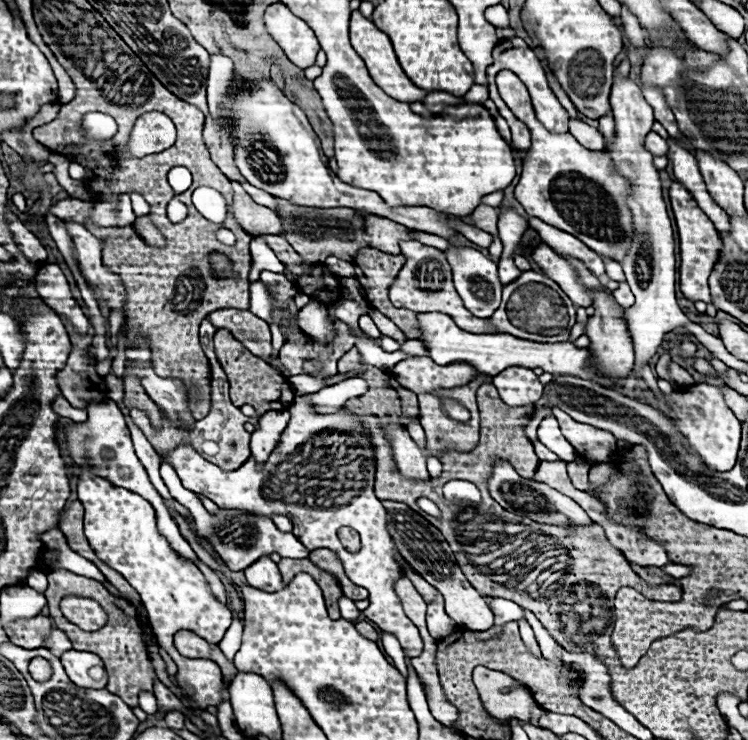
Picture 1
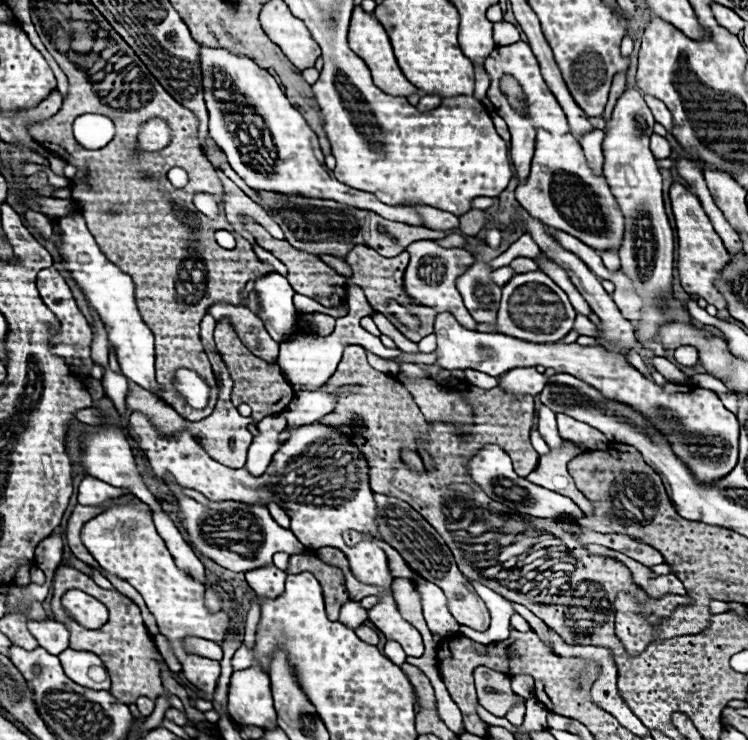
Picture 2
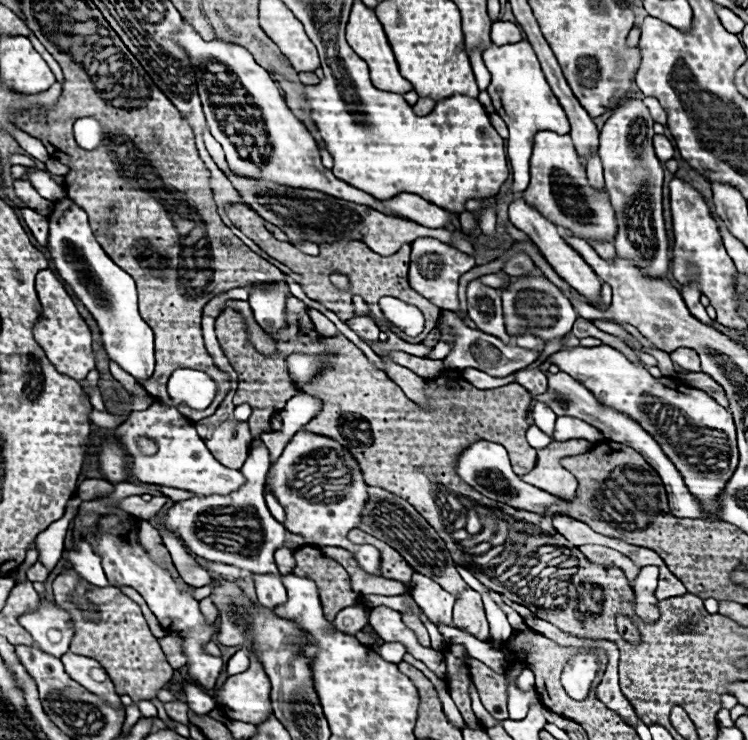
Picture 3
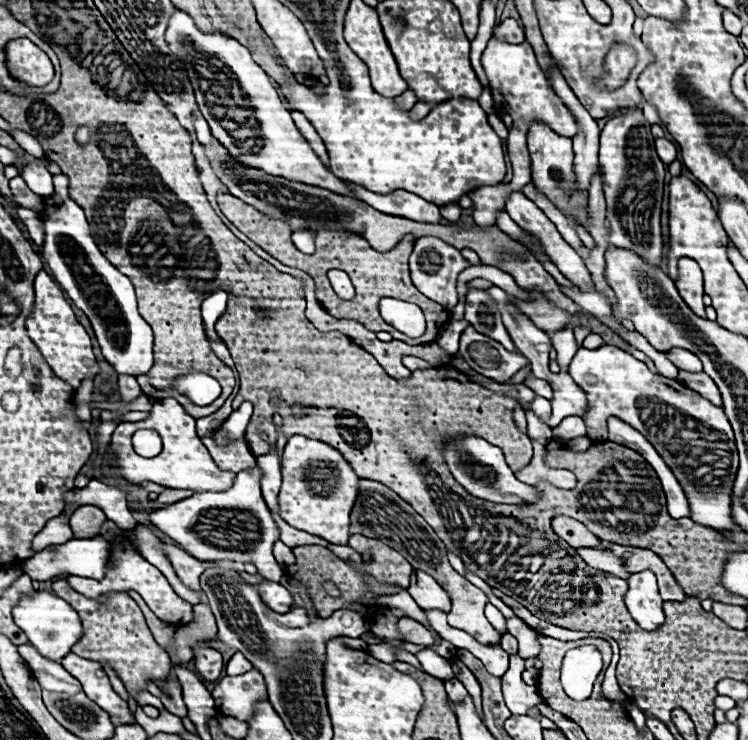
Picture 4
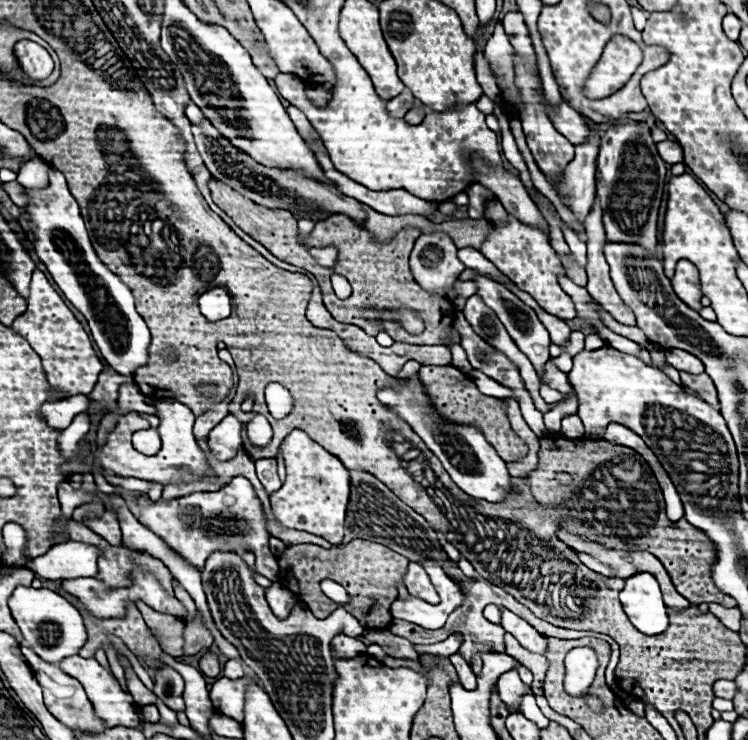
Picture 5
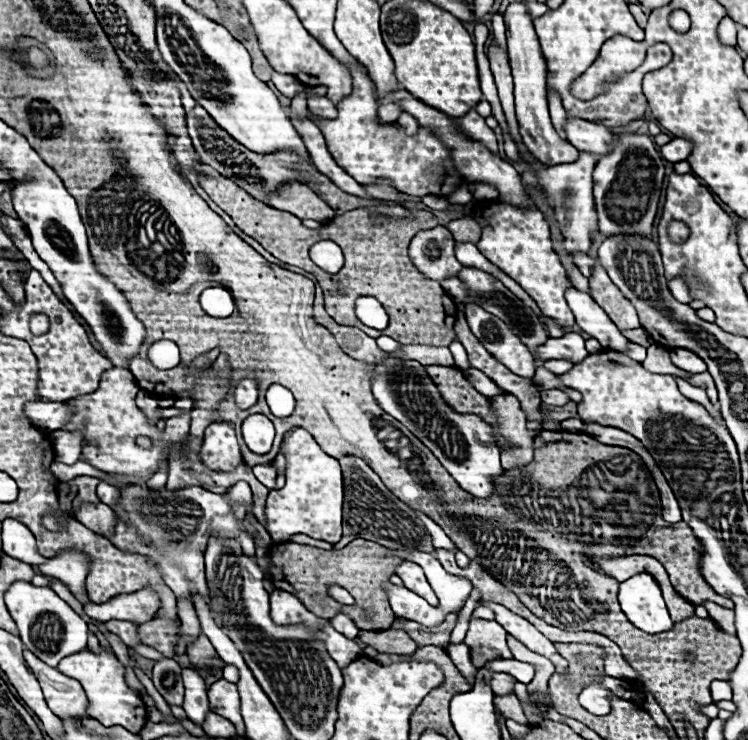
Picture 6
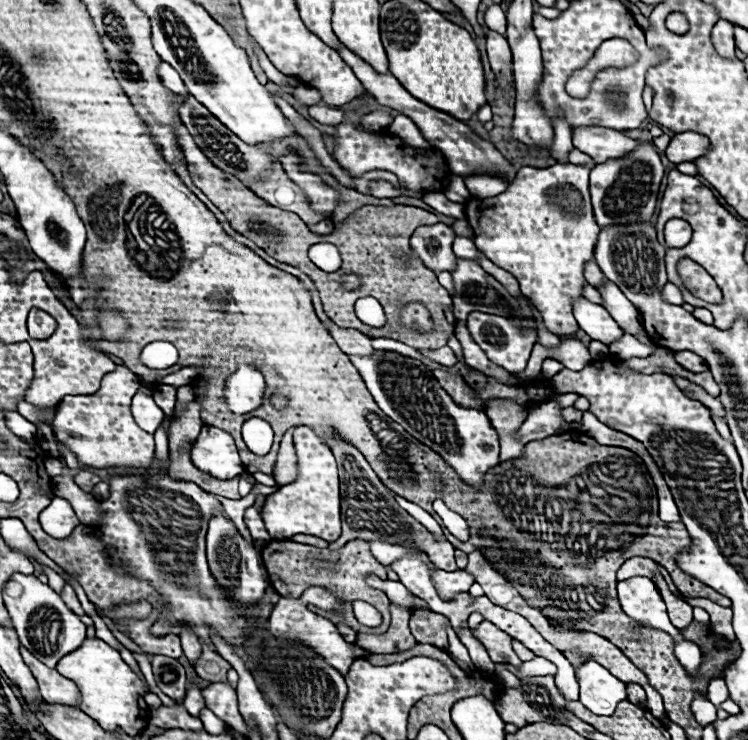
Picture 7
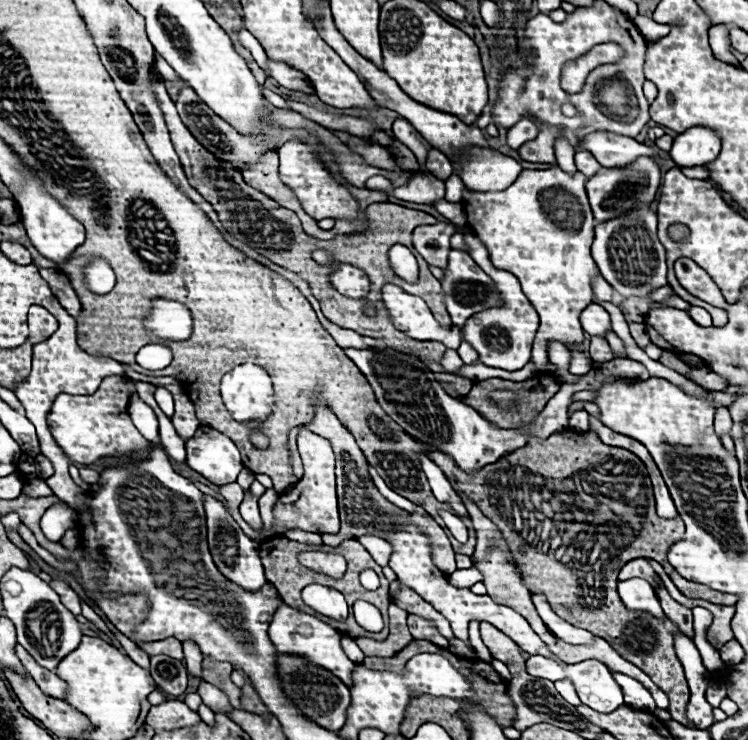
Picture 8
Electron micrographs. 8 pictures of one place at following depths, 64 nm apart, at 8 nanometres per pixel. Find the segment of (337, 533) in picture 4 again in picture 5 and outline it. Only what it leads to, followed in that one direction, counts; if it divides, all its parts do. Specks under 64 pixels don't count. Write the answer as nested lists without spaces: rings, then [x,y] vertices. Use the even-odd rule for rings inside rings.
[[[294,430],[284,438],[282,456],[286,464],[286,484],[269,497],[277,521],[288,528],[320,536],[333,545],[341,544],[350,494],[350,476],[344,464],[302,430]]]

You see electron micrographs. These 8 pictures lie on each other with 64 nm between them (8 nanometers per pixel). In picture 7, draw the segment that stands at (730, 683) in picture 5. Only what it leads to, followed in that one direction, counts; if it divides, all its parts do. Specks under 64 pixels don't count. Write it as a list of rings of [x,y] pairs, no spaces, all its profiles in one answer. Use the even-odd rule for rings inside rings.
[[[712,680],[712,682],[708,684],[706,696],[708,696],[708,700],[710,700],[714,706],[720,706],[720,704],[728,698],[728,690],[726,690],[724,680]]]

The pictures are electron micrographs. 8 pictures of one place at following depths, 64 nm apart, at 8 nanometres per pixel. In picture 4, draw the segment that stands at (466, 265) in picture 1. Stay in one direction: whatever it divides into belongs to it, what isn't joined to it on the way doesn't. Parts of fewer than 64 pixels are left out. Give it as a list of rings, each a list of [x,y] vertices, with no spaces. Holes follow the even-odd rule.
[[[474,290],[468,292],[466,296],[466,312],[464,318],[480,332],[486,334],[488,338],[494,338],[496,342],[500,342],[502,346],[506,346],[506,350],[514,352],[516,346],[512,344],[502,320],[500,320],[500,312],[496,310],[494,302],[484,294],[484,290]]]

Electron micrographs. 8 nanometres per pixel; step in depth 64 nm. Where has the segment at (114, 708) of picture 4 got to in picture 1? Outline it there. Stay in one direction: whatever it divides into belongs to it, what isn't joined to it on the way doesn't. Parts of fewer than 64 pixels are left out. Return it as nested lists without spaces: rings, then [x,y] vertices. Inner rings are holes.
[[[68,650],[60,656],[60,662],[68,674],[68,678],[82,688],[104,688],[108,684],[108,676],[102,660],[92,652]]]

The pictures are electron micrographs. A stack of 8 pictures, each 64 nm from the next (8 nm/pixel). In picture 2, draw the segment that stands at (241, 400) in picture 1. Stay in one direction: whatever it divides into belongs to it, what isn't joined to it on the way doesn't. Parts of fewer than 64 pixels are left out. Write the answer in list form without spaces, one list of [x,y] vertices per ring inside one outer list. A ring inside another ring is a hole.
[[[216,324],[214,340],[216,346],[218,346],[220,356],[224,358],[226,366],[228,366],[232,378],[234,378],[234,390],[232,390],[232,403],[234,406],[238,407],[242,402],[250,404],[252,406],[252,420],[254,420],[254,424],[258,424],[262,418],[266,418],[270,414],[282,412],[286,402],[292,400],[294,390],[292,390],[292,384],[282,374],[280,366],[276,362],[266,362],[266,360],[254,356],[244,346],[244,342],[238,338],[238,334],[236,334],[232,324]],[[240,346],[242,346],[242,352],[240,352]]]

